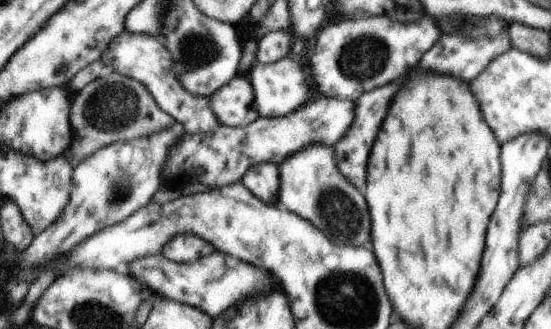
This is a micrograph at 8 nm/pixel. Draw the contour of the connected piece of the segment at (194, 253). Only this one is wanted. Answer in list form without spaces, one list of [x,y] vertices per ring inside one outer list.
[[[187,232],[170,237],[164,243],[161,253],[174,263],[191,263],[214,251],[214,247],[207,240]]]

